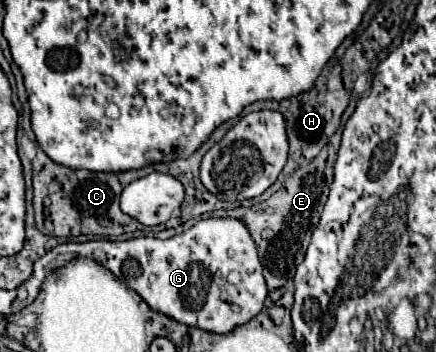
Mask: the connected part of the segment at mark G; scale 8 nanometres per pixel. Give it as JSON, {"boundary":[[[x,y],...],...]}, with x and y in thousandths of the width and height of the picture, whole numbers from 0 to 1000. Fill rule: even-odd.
{"boundary":[[[470,619],[456,625],[438,653],[397,670],[388,682],[328,670],[282,688],[250,688],[250,682],[209,688],[209,733],[218,733],[218,744],[227,744],[232,756],[250,761],[278,801],[287,801],[287,813],[310,824],[351,881],[415,920],[447,926],[475,943],[521,949],[525,938],[534,938],[534,926],[553,926],[571,915],[599,886],[603,858],[612,847],[612,813],[589,727],[589,699],[567,642],[544,619]],[[525,773],[548,773],[553,807],[525,807],[521,795]]]}

